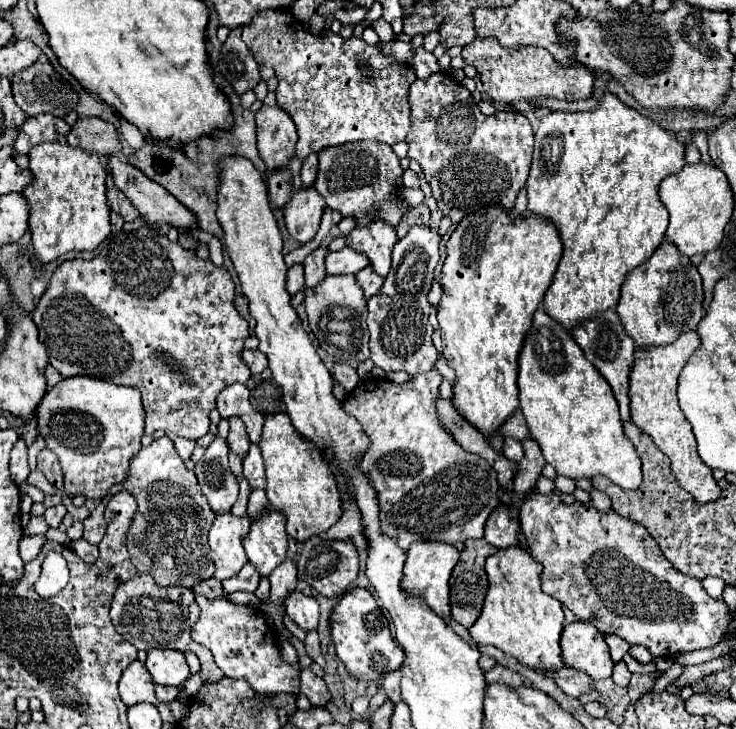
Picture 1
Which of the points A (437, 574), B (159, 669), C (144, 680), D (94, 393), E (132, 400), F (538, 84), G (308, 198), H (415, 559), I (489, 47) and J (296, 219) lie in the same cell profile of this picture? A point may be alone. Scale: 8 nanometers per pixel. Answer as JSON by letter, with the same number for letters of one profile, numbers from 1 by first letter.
{"A":1,"B":2,"C":3,"D":4,"E":4,"F":5,"G":6,"H":1,"I":5,"J":6}

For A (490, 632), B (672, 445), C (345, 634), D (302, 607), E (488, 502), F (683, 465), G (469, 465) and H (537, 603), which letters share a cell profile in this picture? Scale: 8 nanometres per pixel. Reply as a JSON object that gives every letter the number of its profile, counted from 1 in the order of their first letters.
{"A":1,"B":2,"C":3,"D":4,"E":5,"F":2,"G":5,"H":1}

